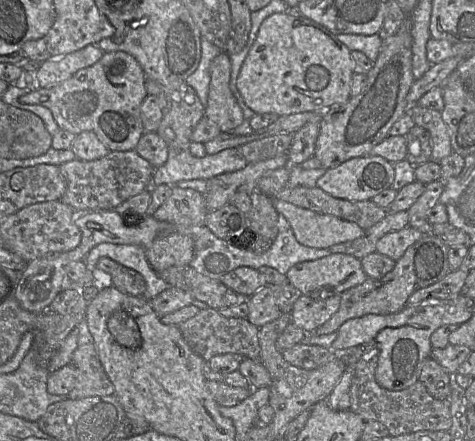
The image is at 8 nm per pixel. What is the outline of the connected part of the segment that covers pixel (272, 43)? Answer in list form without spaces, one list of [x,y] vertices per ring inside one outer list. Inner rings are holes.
[[[297,10],[275,13],[259,26],[240,68],[236,87],[245,104],[256,114],[323,113],[350,99],[354,68],[351,50],[328,28]]]

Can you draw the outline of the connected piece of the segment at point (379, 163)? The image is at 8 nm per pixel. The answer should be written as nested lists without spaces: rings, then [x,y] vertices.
[[[366,155],[326,169],[317,187],[339,199],[367,201],[392,188],[394,165],[385,158]]]

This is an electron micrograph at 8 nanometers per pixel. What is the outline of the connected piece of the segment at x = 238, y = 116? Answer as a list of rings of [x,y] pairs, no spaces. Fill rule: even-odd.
[[[221,52],[210,63],[210,85],[207,101],[204,106],[204,117],[217,124],[222,133],[232,132],[245,120],[242,109],[230,90],[231,62],[229,55]]]

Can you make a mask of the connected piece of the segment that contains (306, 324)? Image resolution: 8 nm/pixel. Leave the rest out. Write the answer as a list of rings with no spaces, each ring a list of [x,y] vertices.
[[[305,295],[295,302],[291,312],[291,323],[307,333],[313,333],[337,312],[340,296],[314,299]]]

